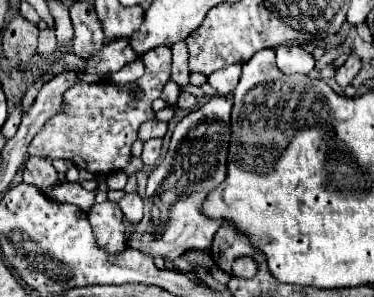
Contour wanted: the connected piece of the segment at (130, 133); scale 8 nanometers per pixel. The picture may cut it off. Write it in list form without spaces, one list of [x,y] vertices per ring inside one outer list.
[[[155,48],[149,52],[149,56],[143,56],[145,62],[145,74],[141,80],[133,84],[111,84],[107,82],[77,82],[73,88],[69,88],[63,96],[65,110],[57,116],[53,116],[41,132],[37,132],[29,144],[31,156],[47,156],[47,158],[67,158],[77,168],[83,168],[91,174],[103,174],[103,172],[117,172],[127,166],[131,160],[131,144],[137,140],[137,130],[143,122],[155,120],[155,112],[151,108],[151,102],[161,96],[163,86],[169,82],[171,74],[171,48]]]

